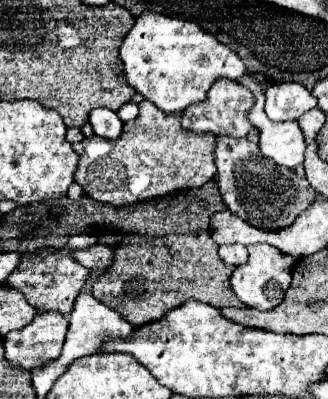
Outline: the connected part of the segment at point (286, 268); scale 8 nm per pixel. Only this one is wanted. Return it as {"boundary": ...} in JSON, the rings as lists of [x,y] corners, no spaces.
{"boundary":[[[268,244],[248,245],[248,262],[238,266],[232,272],[230,288],[246,306],[258,308],[258,310],[272,310],[284,300],[284,294],[290,288],[294,264],[296,264],[296,260],[292,256],[282,254],[274,246],[268,246]]]}

